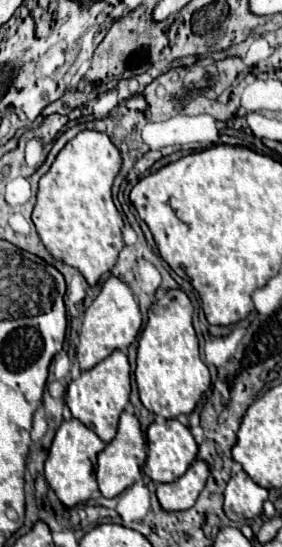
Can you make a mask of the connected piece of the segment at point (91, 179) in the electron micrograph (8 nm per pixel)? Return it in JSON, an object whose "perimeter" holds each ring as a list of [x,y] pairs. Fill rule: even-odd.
{"perimeter":[[[82,131],[58,153],[50,171],[38,183],[36,207],[32,213],[32,221],[38,229],[38,235],[46,247],[46,251],[56,259],[74,269],[78,269],[88,285],[96,285],[98,279],[112,269],[118,259],[118,253],[124,247],[122,241],[122,217],[112,201],[112,181],[118,175],[122,165],[120,151],[108,139],[106,133],[100,131]]]}

